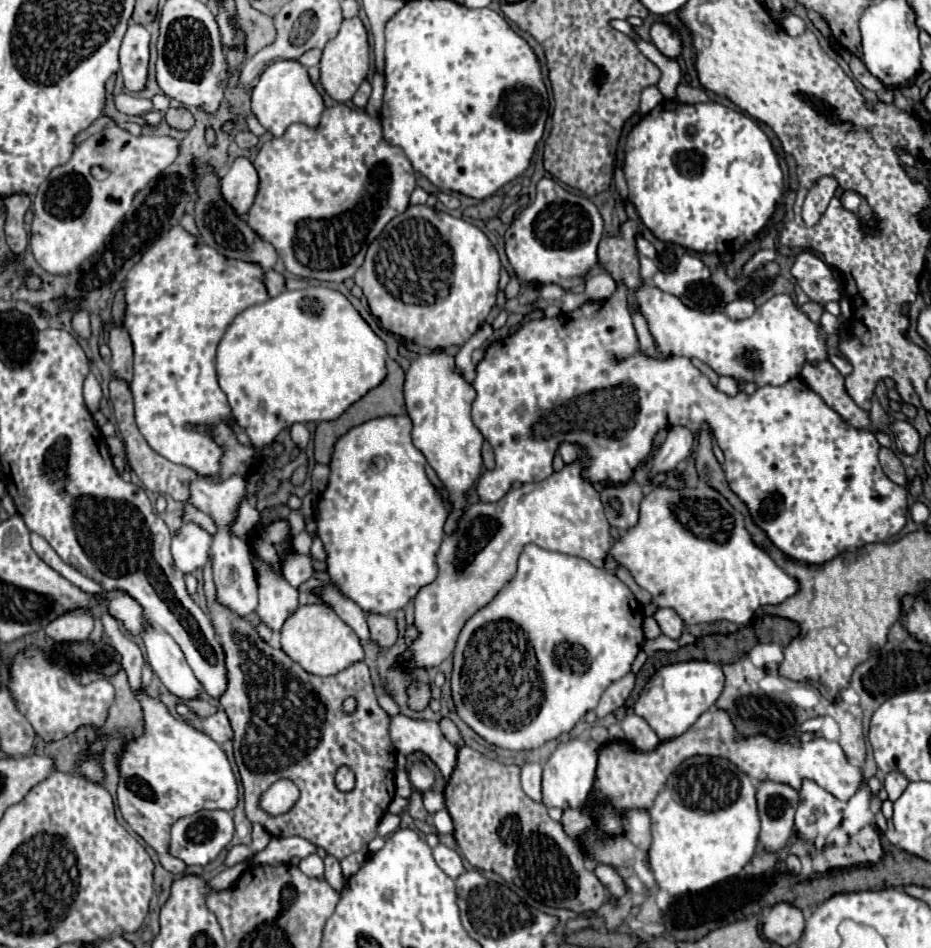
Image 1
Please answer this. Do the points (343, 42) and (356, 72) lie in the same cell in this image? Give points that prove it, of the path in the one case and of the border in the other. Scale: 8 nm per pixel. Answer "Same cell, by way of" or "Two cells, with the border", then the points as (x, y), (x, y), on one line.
Same cell, by way of (353, 42)

